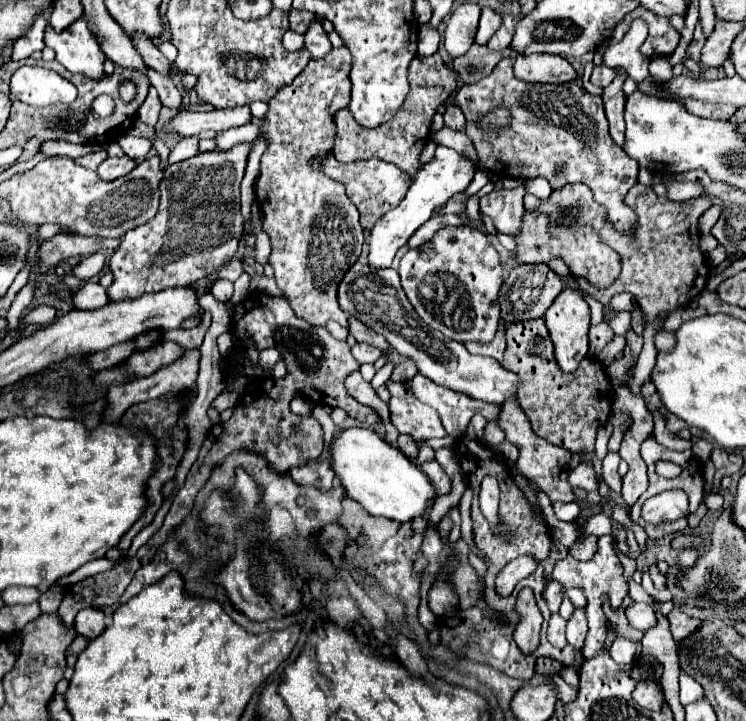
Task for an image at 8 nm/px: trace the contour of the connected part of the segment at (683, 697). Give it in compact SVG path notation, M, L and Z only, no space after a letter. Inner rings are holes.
M682 671L680 673L680 701L682 701L682 705L688 705L698 699L704 699L704 691L702 691L700 683L696 683L690 675L686 675Z

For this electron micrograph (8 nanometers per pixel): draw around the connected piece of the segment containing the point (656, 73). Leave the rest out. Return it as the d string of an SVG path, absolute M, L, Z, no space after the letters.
M654 57L654 59L650 61L648 71L650 71L652 77L660 77L660 81L670 79L672 67L670 67L670 63L668 63L668 57Z

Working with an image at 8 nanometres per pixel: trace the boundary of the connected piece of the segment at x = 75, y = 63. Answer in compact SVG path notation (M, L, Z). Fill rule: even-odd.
M84 17L74 21L62 33L48 27L44 41L46 47L56 51L56 61L60 61L70 73L80 73L92 81L104 77L104 53Z

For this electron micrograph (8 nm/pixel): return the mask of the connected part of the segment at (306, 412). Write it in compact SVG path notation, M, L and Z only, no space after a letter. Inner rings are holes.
M294 397L290 403L290 409L292 409L292 413L302 415L302 417L310 417L310 415L312 415L312 407L310 407L308 401L302 399L302 397Z

